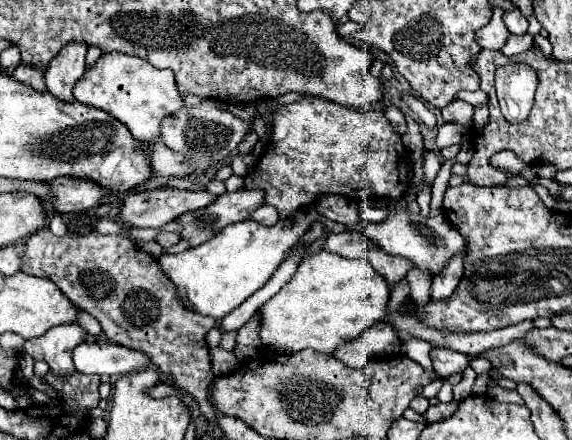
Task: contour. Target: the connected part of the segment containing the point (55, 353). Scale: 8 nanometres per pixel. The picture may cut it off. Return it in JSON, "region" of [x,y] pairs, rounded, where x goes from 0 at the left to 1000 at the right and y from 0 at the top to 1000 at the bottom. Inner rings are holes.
{"region":[[[138,736],[100,741],[65,773],[47,773],[40,782],[40,795],[54,805],[61,818],[79,818],[93,855],[117,859],[131,845],[124,800],[138,777],[145,777],[149,759],[152,755]]]}

